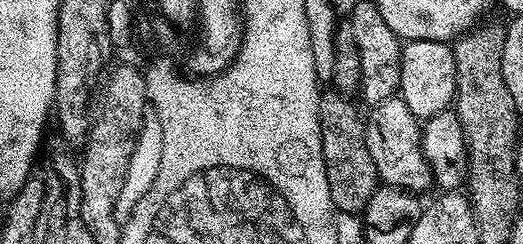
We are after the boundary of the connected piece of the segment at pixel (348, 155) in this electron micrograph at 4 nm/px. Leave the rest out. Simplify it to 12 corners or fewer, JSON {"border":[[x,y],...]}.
{"border":[[325,89],[318,104],[326,184],[359,215],[381,181],[365,115]]}

